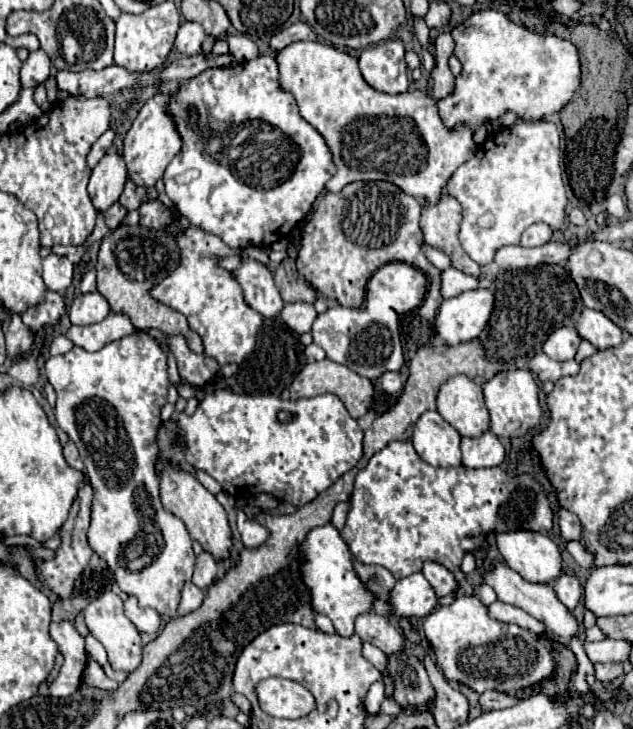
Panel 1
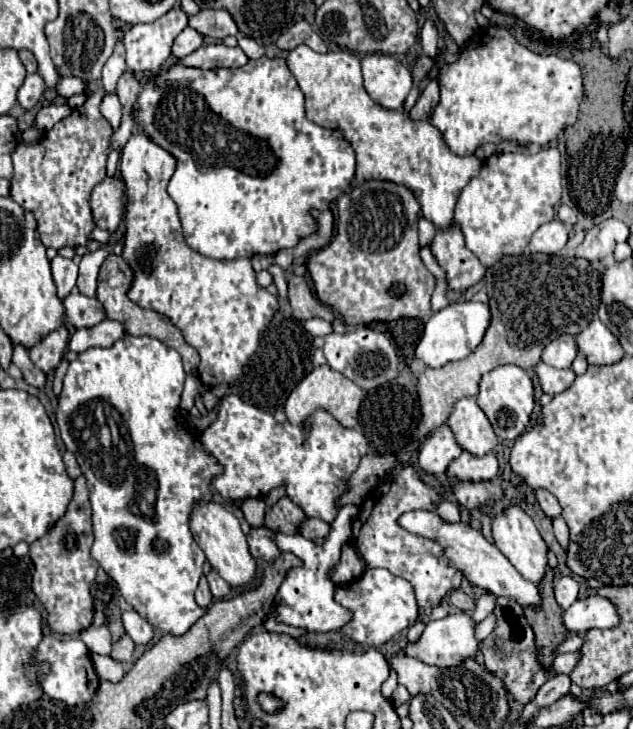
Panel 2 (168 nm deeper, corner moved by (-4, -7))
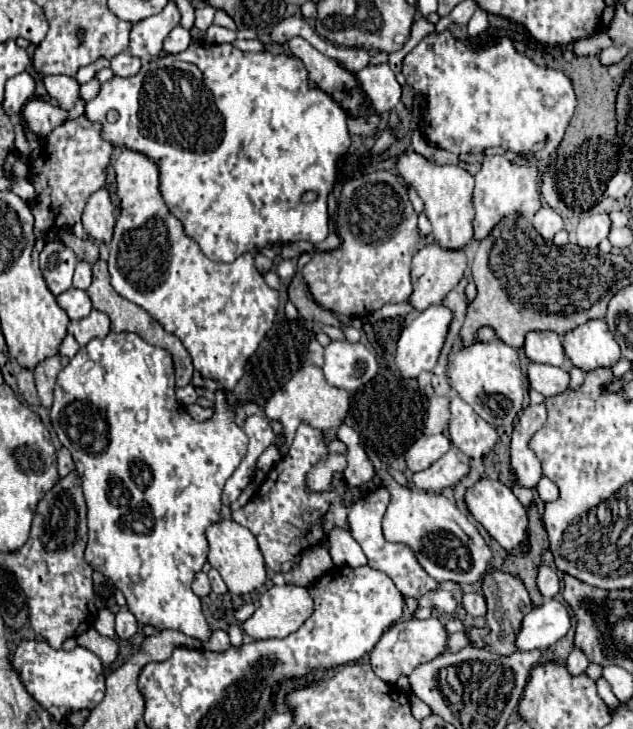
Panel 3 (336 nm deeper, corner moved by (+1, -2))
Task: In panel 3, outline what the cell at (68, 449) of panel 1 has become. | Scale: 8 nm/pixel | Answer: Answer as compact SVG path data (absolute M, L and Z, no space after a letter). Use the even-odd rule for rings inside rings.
M61 448L61 450L57 452L57 456L59 456L59 476L63 478L63 476L67 476L75 466L73 466L73 460L71 460L71 454L69 454L67 448Z

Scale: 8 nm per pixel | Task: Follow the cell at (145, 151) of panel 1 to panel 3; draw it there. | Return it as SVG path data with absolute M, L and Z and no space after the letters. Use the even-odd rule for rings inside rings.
M123 148L121 154L117 156L117 160L113 162L113 168L115 168L115 174L117 174L117 196L119 196L119 204L121 204L121 216L117 218L117 224L115 224L115 234L113 234L113 240L109 244L109 272L111 272L111 286L115 288L115 292L123 298L127 298L129 302L141 306L143 310L147 310L157 322L163 324L163 328L171 334L175 334L177 338L181 338L183 346L189 350L191 358L193 358L193 366L195 366L195 386L199 388L207 388L211 392L217 392L217 390L233 390L233 386L237 384L237 380L243 376L243 370L245 370L245 362L247 358L257 350L259 342L263 340L265 332L271 328L271 322L275 320L275 314L277 314L277 304L279 304L279 296L273 288L269 288L263 280L263 276L259 274L259 270L255 268L255 258L253 254L241 254L235 262L231 264L223 264L223 262L213 262L209 260L207 256L203 256L203 252L199 250L199 246L187 238L187 234L183 232L183 226L181 222L169 212L163 196L161 196L161 190L159 190L159 166L157 162L153 162L149 156L145 156L143 152L137 152L137 150L131 150L131 148Z

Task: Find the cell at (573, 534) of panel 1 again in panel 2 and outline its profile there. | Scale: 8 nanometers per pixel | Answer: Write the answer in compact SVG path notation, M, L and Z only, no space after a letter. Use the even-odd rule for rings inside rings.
M534 489L534 497L536 497L536 501L538 501L538 505L540 505L540 509L548 515L548 517L556 517L556 515L560 515L560 505L558 505L558 501L556 501L556 497L550 493L550 491L544 491L544 489Z

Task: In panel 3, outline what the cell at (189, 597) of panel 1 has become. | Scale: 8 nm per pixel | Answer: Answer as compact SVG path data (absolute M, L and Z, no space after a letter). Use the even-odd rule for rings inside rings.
M199 572L197 576L195 576L195 580L193 580L193 592L199 596L199 598L203 598L203 596L207 596L209 592L211 592L211 588L209 588L209 578L207 578L207 574L203 574L203 572Z

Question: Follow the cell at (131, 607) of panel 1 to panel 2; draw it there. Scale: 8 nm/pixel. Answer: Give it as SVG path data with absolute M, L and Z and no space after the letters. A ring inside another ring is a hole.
M126 611L122 613L122 625L124 625L124 631L132 637L132 641L138 645L138 643L150 643L152 635L154 635L154 627L142 619L136 611Z

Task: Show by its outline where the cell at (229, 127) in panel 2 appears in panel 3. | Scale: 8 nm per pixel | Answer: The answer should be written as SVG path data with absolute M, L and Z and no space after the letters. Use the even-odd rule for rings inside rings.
M191 44L185 52L165 54L157 60L145 62L139 74L131 78L113 78L105 82L99 96L87 102L85 116L91 122L99 122L103 126L103 138L107 138L111 144L139 150L151 160L157 160L161 170L161 194L167 202L169 212L181 220L185 234L199 244L201 252L207 258L215 262L233 262L245 252L257 254L263 246L283 246L301 240L321 242L327 238L327 196L333 190L337 178L337 162L347 154L351 146L351 136L347 130L347 114L331 96L309 84L307 70L299 58L289 54L273 56L271 52L241 52L231 44ZM307 190L317 192L317 200L311 204L301 204L301 196Z

